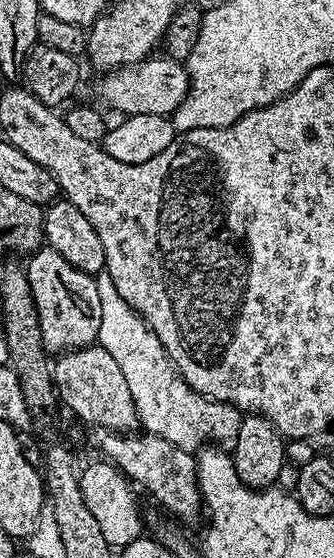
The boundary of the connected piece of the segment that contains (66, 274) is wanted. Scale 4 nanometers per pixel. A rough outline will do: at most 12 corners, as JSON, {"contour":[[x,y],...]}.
{"contour":[[48,245],[27,270],[46,352],[97,343],[96,278]]}

